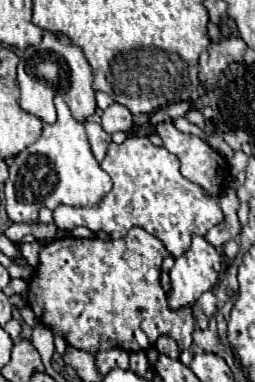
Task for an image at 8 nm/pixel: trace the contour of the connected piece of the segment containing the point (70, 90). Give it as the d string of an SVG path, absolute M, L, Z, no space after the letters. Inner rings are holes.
M44 33L38 47L28 47L18 63L18 83L20 83L20 107L26 113L36 115L46 125L54 125L56 107L54 97L62 95L78 123L86 123L90 115L96 113L96 91L92 87L94 73L86 63L82 51L74 47L66 37L58 39L54 33Z

